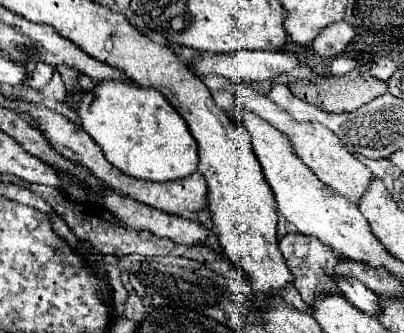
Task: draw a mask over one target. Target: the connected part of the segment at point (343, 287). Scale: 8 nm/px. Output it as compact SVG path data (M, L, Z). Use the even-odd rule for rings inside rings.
M336 277L336 283L340 287L340 291L344 293L344 297L354 305L358 307L360 311L372 315L372 317L378 317L382 307L380 307L380 297L370 291L368 287L364 287L360 281L356 279L346 279L346 277Z

